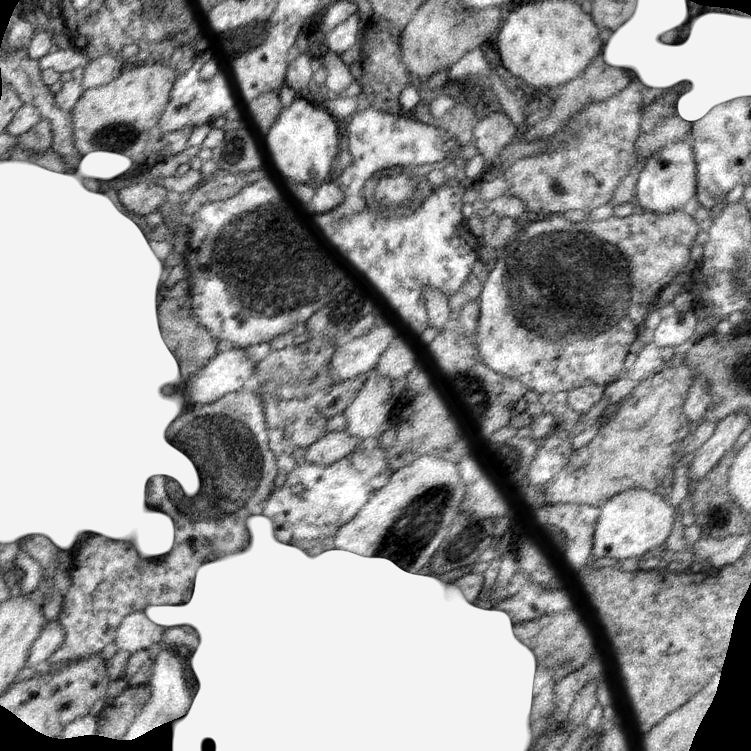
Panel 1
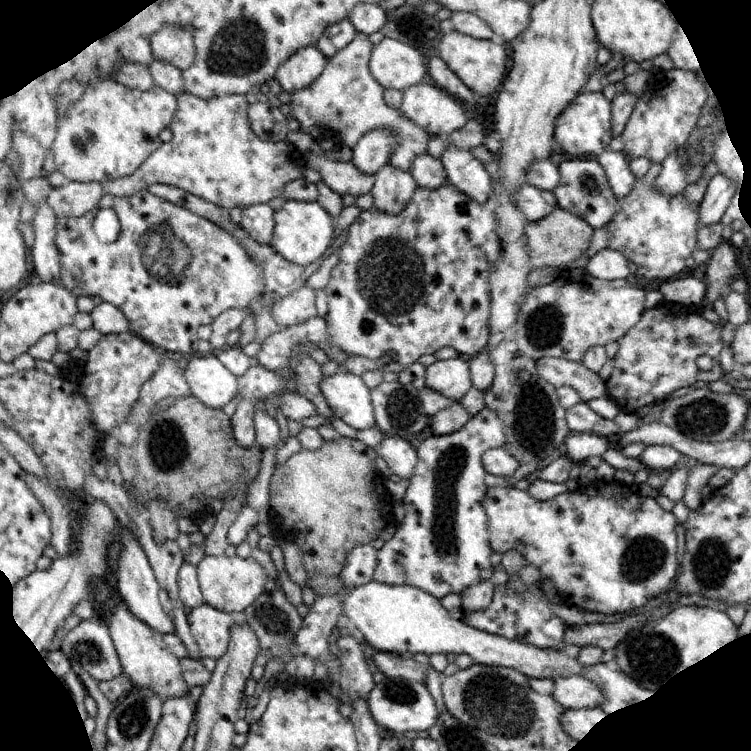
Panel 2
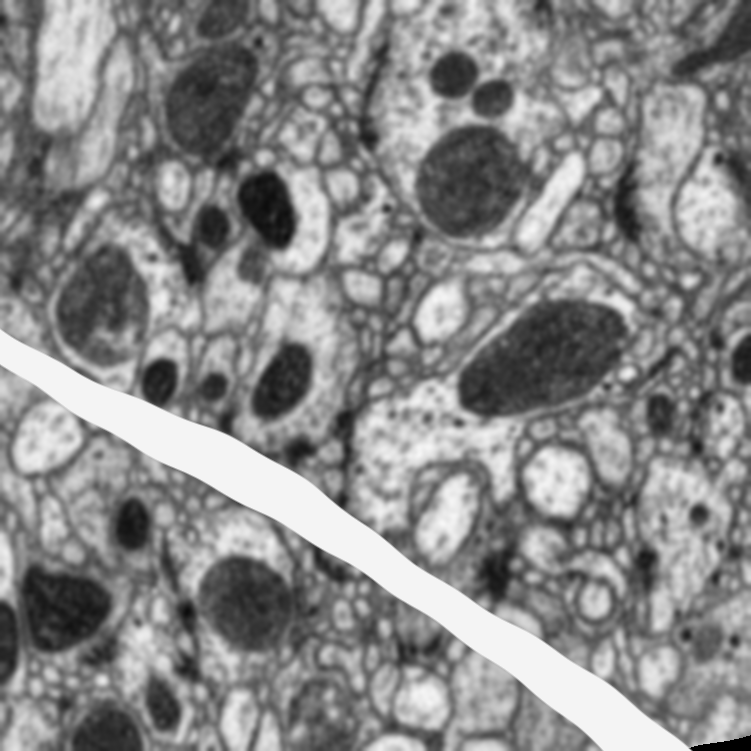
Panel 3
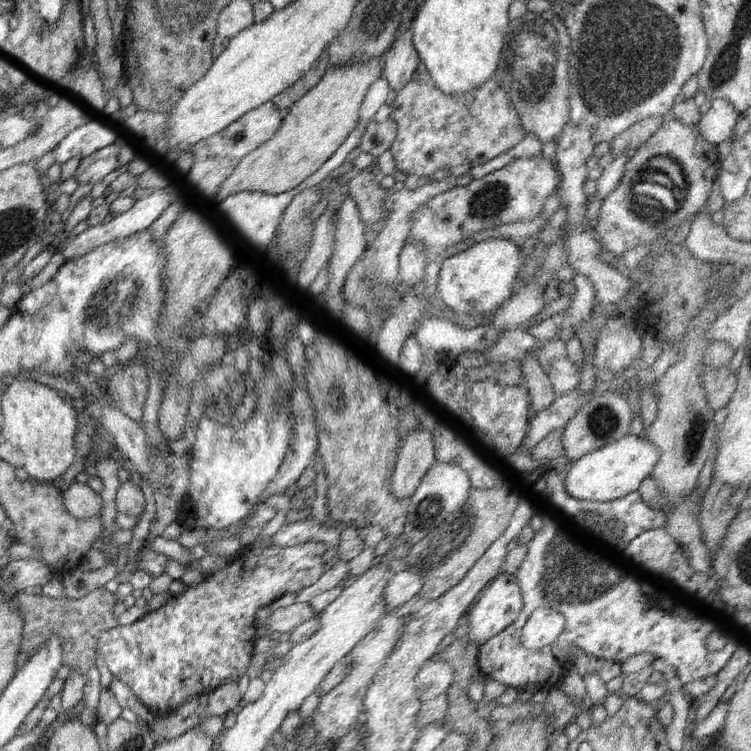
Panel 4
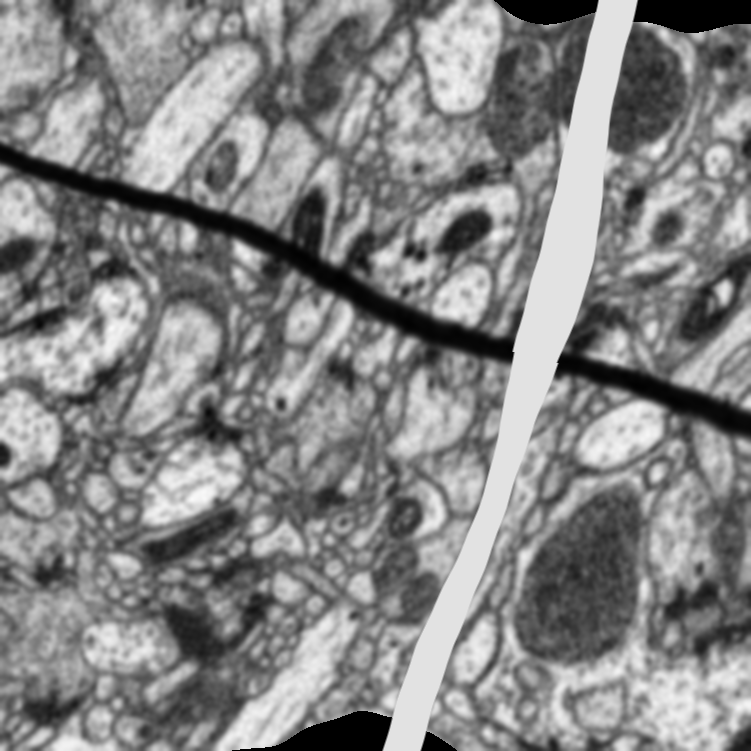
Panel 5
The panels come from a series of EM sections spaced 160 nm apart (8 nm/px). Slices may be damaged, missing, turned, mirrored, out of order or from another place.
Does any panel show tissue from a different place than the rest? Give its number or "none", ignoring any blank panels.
2

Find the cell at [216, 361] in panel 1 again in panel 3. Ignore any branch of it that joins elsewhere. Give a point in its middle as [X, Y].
[533, 227]

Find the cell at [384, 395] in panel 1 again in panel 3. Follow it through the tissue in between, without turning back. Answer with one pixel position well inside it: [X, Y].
[362, 288]

